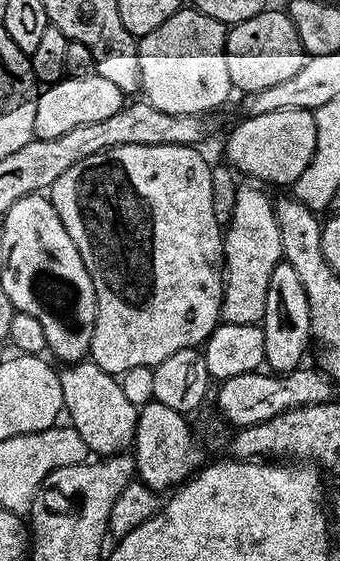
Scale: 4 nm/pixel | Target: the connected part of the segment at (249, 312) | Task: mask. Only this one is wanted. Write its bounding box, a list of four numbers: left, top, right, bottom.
[220,189,283,325]

